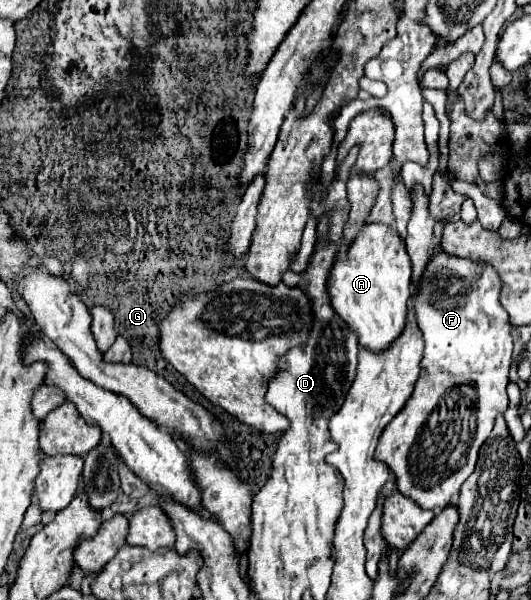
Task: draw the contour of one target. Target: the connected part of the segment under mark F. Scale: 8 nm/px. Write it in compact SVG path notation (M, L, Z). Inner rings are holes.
M434 253L434 259L428 263L428 269L424 271L424 281L422 281L422 289L420 289L420 297L416 297L414 301L414 307L416 307L416 319L418 319L418 327L422 331L422 337L424 337L424 359L420 363L422 367L422 373L420 373L420 379L414 387L414 393L410 395L410 399L406 401L404 409L390 421L390 425L384 429L382 437L380 437L380 443L376 447L376 459L378 461L384 461L390 469L390 473L396 477L396 489L404 495L404 497L410 497L412 501L416 501L422 509L444 509L446 505L450 505L452 501L456 501L458 497L458 491L462 487L462 483L472 475L474 471L474 465L478 461L478 451L482 447L482 443L490 437L492 433L492 427L494 427L494 419L498 413L504 413L508 409L508 395L506 395L506 385L508 385L508 371L510 371L510 361L512 361L512 349L514 349L514 343L512 343L512 325L508 323L508 313L504 311L504 307L500 305L498 301L500 297L500 279L496 275L496 271L490 267L490 265L478 265L478 263L472 263L470 259L458 259L458 257L448 257L444 253Z

